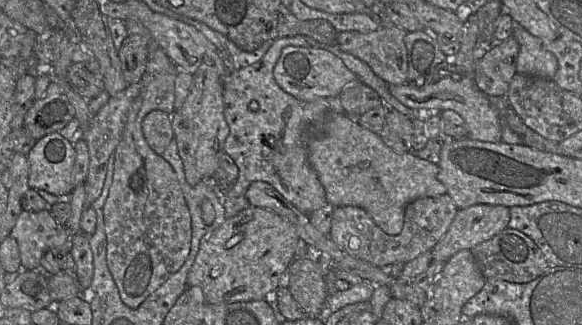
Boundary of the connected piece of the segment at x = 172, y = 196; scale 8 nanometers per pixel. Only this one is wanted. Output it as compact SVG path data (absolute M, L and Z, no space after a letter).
M128 19L125 22L129 34L140 35L147 40L149 60L147 71L142 78L144 87L129 110L121 141L113 155L114 175L103 206L103 218L107 241L107 266L123 303L136 309L183 266L191 248L192 225L191 215L173 168L150 148L142 131L143 119L151 111L160 110L172 115L176 110L175 79L179 68L139 20Z

